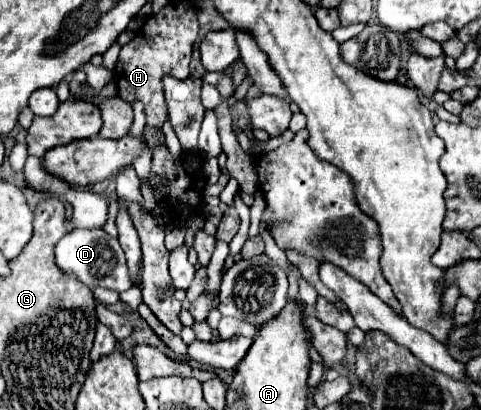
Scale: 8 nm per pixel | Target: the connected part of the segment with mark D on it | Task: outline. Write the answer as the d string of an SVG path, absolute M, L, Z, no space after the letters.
M74 229L66 233L56 245L56 263L60 269L74 273L90 289L106 287L106 289L114 289L120 293L132 287L128 279L124 251L120 243L114 237L110 237L104 229Z

